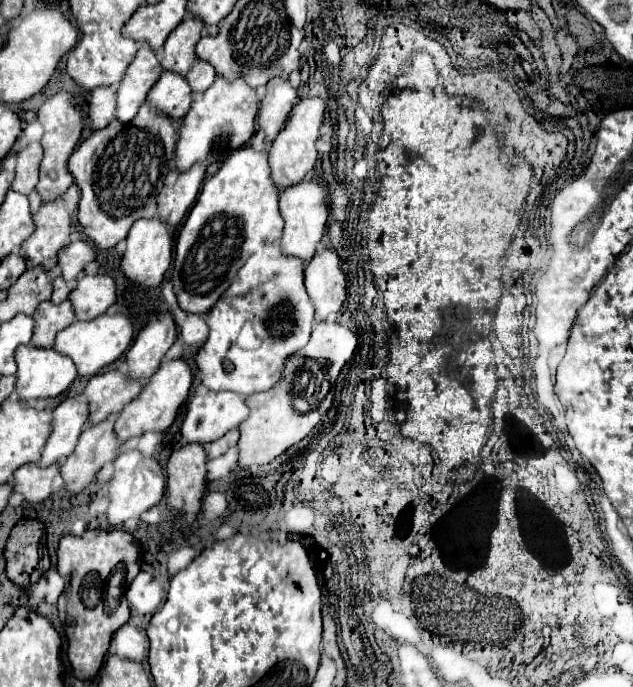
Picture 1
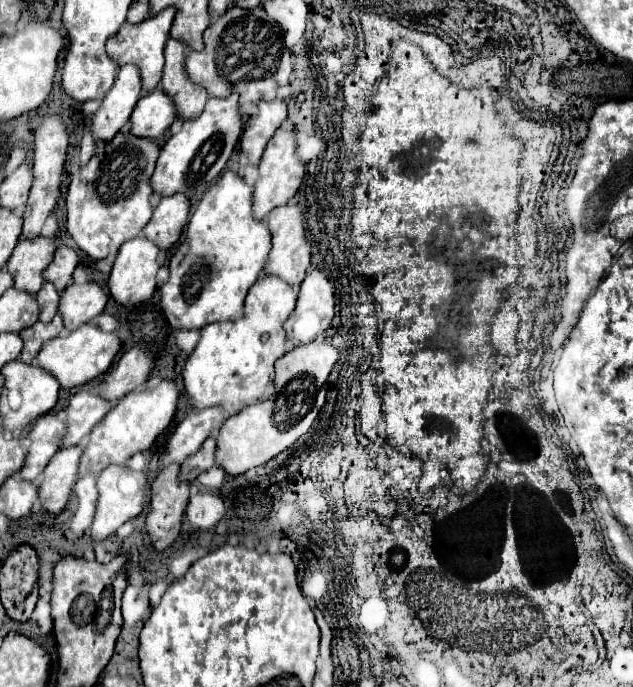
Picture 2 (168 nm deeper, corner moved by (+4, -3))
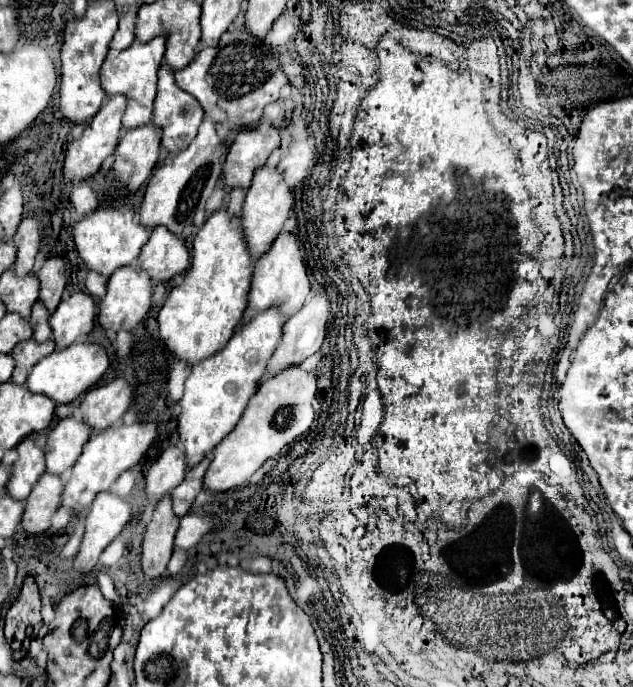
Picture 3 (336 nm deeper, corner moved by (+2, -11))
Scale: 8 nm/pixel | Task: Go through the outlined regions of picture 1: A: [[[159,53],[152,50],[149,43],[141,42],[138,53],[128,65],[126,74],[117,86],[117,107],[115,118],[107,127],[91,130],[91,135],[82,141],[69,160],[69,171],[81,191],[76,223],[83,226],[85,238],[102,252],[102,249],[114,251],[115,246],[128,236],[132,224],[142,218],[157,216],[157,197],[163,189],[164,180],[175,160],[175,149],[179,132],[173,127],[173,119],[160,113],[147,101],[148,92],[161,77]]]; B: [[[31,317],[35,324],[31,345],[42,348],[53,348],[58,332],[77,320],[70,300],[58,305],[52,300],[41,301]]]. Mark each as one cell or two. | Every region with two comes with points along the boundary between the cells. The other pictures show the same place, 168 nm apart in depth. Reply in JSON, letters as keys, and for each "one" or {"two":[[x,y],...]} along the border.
{"A":{"two":[[146,99],[136,114],[126,123],[117,117],[115,118]]},"B":"one"}

